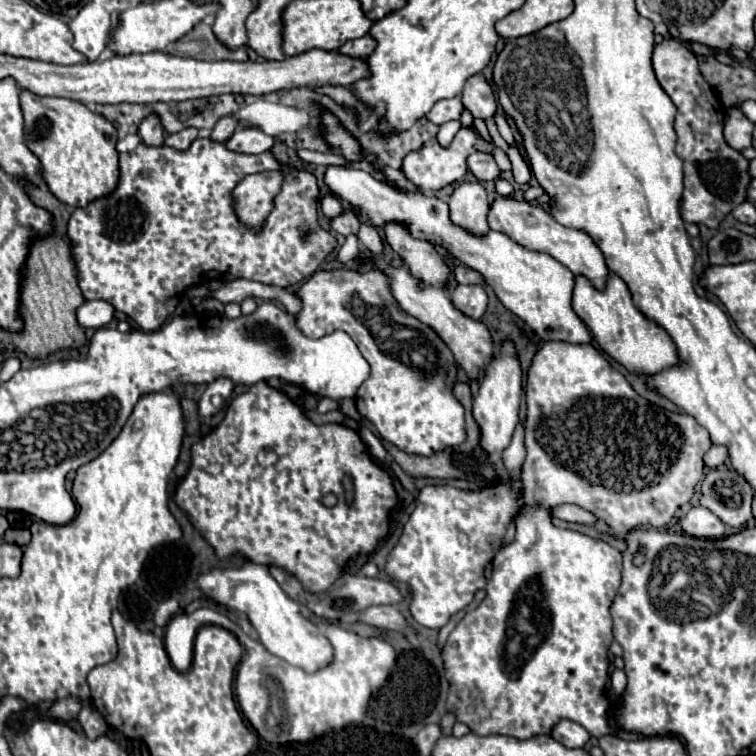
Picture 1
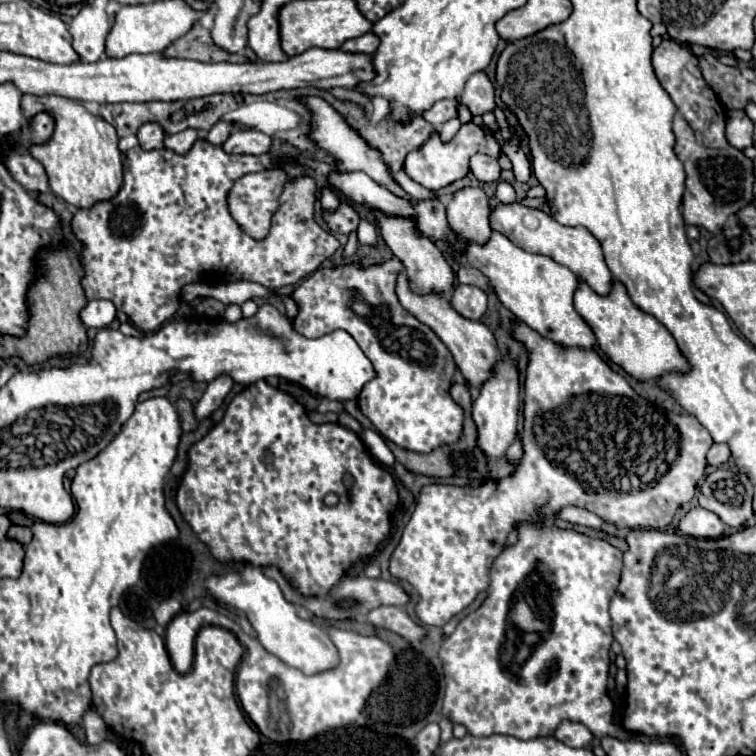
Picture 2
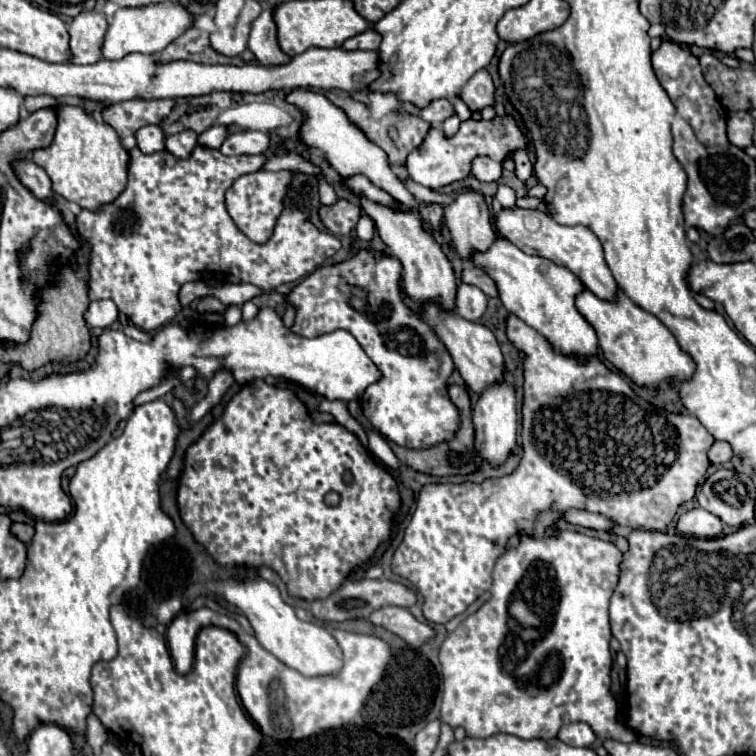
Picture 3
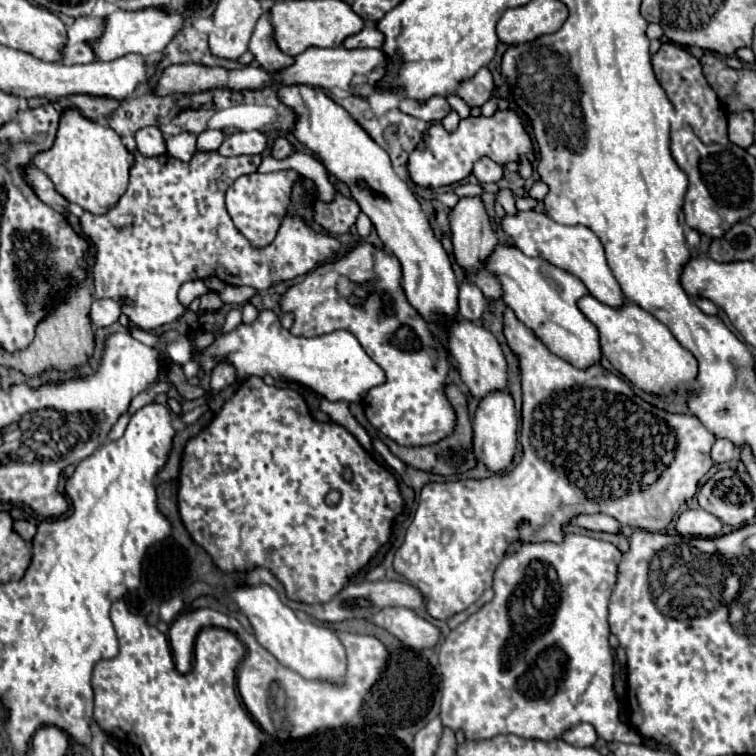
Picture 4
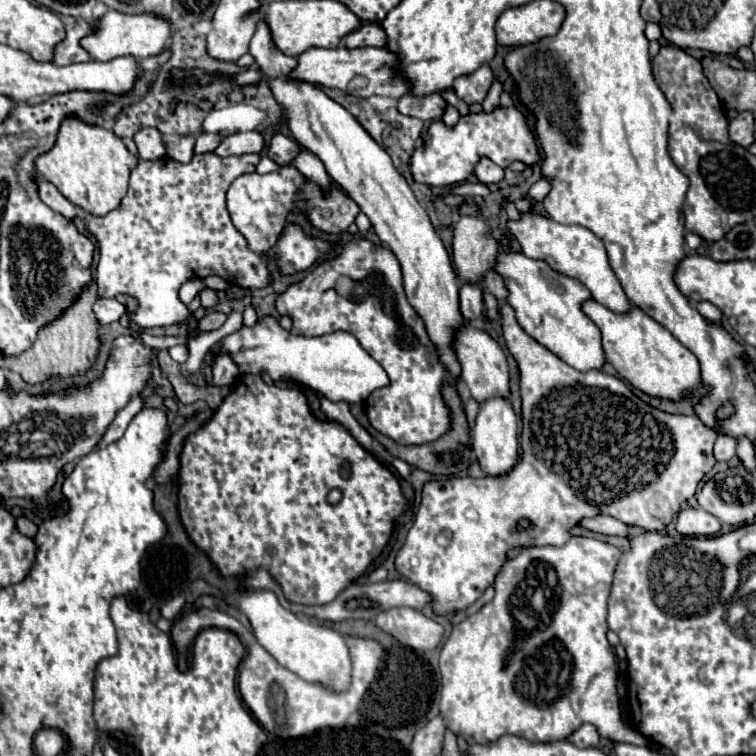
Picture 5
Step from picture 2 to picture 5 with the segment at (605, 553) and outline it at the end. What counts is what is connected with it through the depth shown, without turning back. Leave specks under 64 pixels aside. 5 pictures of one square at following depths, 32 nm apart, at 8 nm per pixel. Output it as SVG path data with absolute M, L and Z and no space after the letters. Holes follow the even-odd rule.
M570 538L562 548L554 546L542 546L542 548L522 548L520 554L514 558L508 558L502 570L496 576L494 588L496 596L492 602L482 606L476 614L470 614L466 620L456 624L452 628L452 634L442 646L440 652L440 672L442 672L442 702L440 702L440 716L446 720L448 730L452 730L456 736L466 738L472 744L490 744L492 740L498 740L504 734L520 736L528 742L534 744L550 744L550 742L564 742L580 724L594 724L600 732L600 736L606 736L610 740L619 743L628 743L638 746L648 744L648 741L636 730L630 730L620 716L620 702L618 702L618 692L616 692L616 656L606 640L606 600L610 594L610 584L612 584L612 574L614 568L620 560L622 552L606 542L594 540L594 538Z

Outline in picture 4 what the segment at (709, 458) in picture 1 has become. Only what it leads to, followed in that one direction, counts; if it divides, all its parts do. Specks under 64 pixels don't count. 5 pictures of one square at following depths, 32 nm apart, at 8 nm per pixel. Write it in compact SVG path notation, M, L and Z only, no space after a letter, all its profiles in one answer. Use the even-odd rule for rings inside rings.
M718 438L716 444L712 446L712 458L714 462L722 464L722 462L728 462L736 456L736 446L730 442L730 440L724 440L724 438Z

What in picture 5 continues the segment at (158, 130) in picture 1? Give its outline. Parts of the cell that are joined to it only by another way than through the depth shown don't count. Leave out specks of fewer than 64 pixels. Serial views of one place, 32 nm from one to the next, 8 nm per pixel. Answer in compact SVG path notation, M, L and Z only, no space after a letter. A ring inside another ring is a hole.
M144 128L144 130L136 132L134 142L138 146L138 156L142 160L160 160L160 156L166 156L162 136L156 128Z

